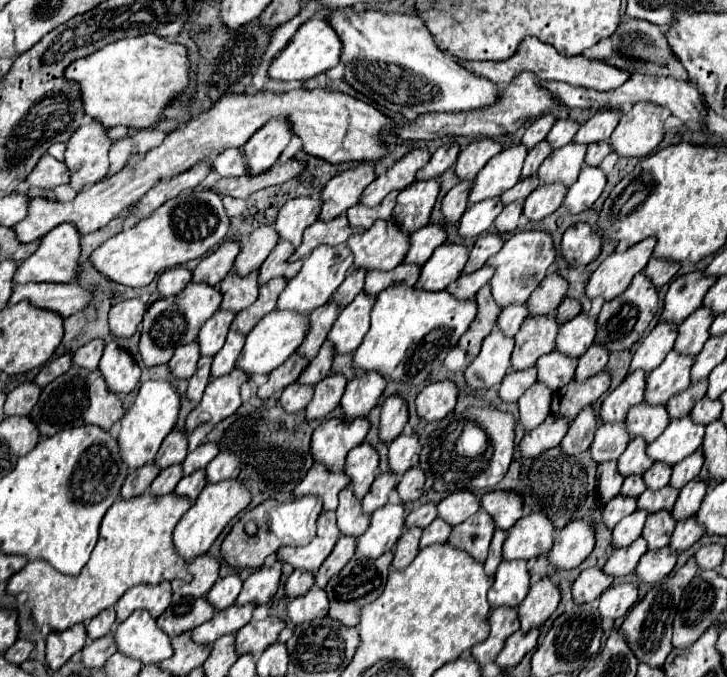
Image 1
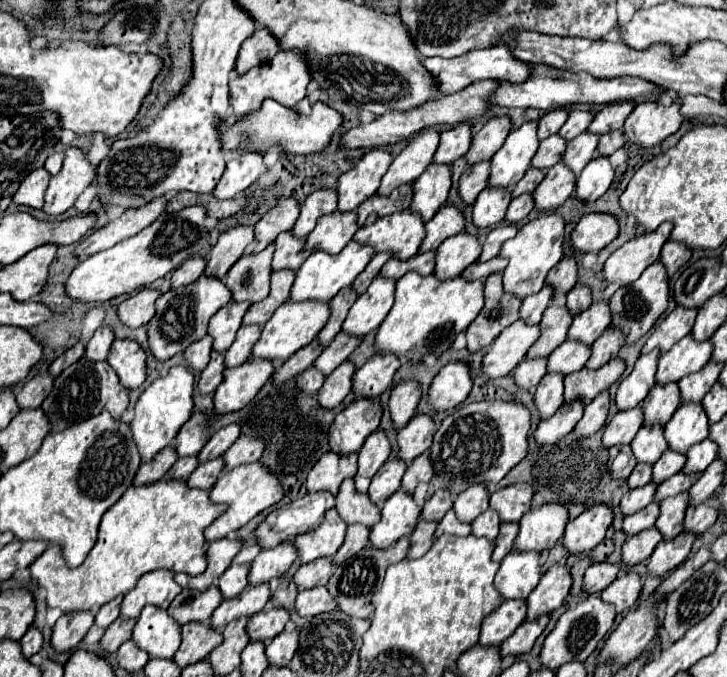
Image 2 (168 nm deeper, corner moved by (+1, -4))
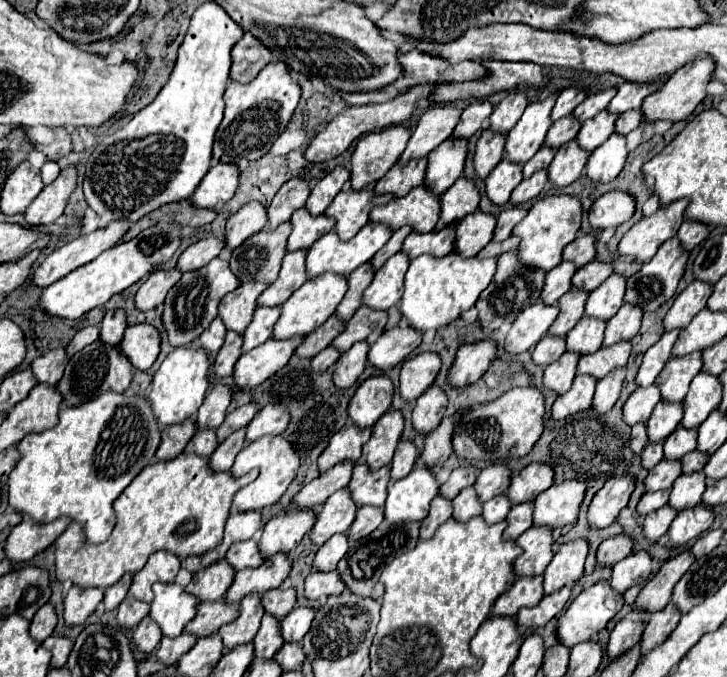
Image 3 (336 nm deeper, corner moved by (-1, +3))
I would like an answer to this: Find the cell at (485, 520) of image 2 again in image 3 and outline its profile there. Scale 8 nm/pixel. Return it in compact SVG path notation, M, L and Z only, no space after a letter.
M500 494L500 496L496 496L496 498L492 498L492 500L488 500L484 504L482 518L486 520L486 524L498 524L498 522L502 522L506 518L510 508L512 508L510 500L504 494Z

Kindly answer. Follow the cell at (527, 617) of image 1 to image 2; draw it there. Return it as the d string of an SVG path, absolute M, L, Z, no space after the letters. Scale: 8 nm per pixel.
M552 565L540 579L538 587L528 595L528 621L538 619L544 613L558 609L572 587L570 569L562 565Z

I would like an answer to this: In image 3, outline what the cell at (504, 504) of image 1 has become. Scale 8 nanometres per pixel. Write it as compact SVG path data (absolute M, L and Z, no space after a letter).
M534 464L526 466L520 474L512 476L512 482L506 490L506 496L512 504L522 504L522 502L532 502L540 492L548 490L552 486L552 470L550 466Z

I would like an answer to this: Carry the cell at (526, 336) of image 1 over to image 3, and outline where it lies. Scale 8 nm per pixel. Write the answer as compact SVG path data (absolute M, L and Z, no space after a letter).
M568 290L560 300L558 300L558 308L560 314L554 320L554 324L548 328L548 334L552 336L566 336L568 330L572 330L576 326L576 322L582 318L584 314L584 304L586 304L588 294L584 290Z

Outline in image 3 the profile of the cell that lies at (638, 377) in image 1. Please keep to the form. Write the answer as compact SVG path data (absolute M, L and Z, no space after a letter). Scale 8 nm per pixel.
M670 330L666 334L662 334L662 338L650 346L642 358L642 364L638 368L638 374L634 378L636 386L638 388L646 388L654 382L654 378L660 374L662 366L670 360L670 350L672 350L672 344L676 342L676 336L678 336L680 330Z

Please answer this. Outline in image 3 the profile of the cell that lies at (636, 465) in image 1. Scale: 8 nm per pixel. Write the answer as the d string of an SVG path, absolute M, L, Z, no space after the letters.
M658 402L652 416L646 422L648 442L664 442L678 428L678 418L682 418L682 404Z

